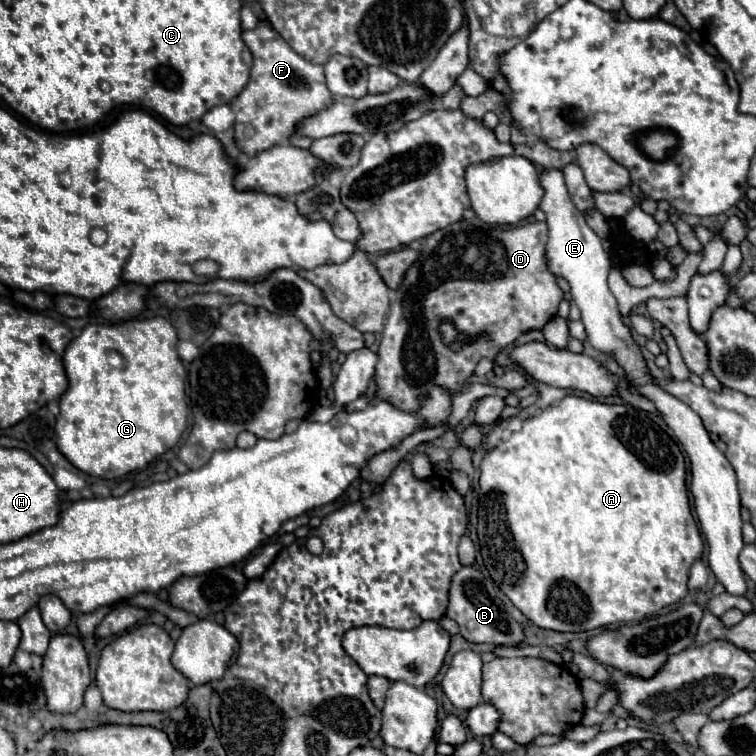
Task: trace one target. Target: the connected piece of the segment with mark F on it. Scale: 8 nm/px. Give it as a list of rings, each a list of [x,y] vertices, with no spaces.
[[[263,22],[253,32],[243,32],[243,42],[249,46],[253,54],[253,66],[251,66],[251,78],[245,90],[231,102],[233,112],[237,114],[235,120],[235,142],[241,148],[245,156],[255,156],[257,152],[263,152],[281,140],[289,138],[293,134],[293,124],[301,120],[301,116],[313,116],[317,108],[325,108],[325,104],[333,104],[333,96],[325,84],[323,66],[317,66],[303,56],[299,56],[273,28],[269,22]]]

